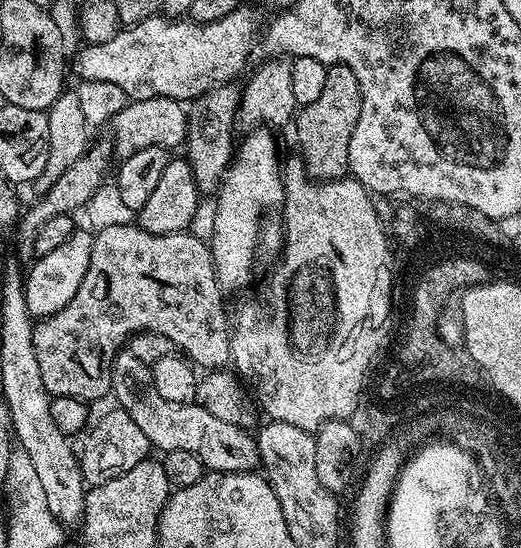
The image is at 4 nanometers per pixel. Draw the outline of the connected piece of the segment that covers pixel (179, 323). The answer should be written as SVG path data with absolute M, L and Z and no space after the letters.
M134 223L123 227L107 227L96 230L91 247L91 263L87 263L87 275L83 275L83 283L79 283L79 291L75 291L75 296L71 298L71 303L63 307L63 311L55 311L55 315L42 317L34 324L33 338L35 339L35 359L39 361L39 372L43 375L43 387L49 392L50 398L70 397L79 399L86 403L94 403L100 397L108 398L111 390L109 387L109 368L113 366L113 358L122 352L123 346L128 342L130 336L135 333L157 333L167 335L167 339L173 341L174 346L179 347L180 352L194 366L202 370L224 370L230 364L229 355L229 335L231 332L231 321L225 318L225 301L223 290L217 281L217 276L213 273L213 250L208 244L190 233L172 233L171 235L151 235L151 231L143 231L141 226Z

